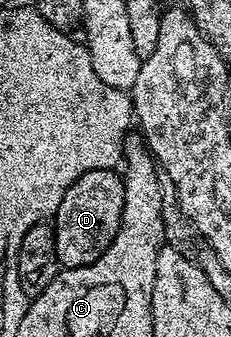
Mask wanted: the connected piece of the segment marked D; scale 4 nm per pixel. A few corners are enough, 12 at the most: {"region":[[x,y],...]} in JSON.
{"region":[[88,171],[52,218],[61,268],[96,263],[122,226],[123,174]]}

